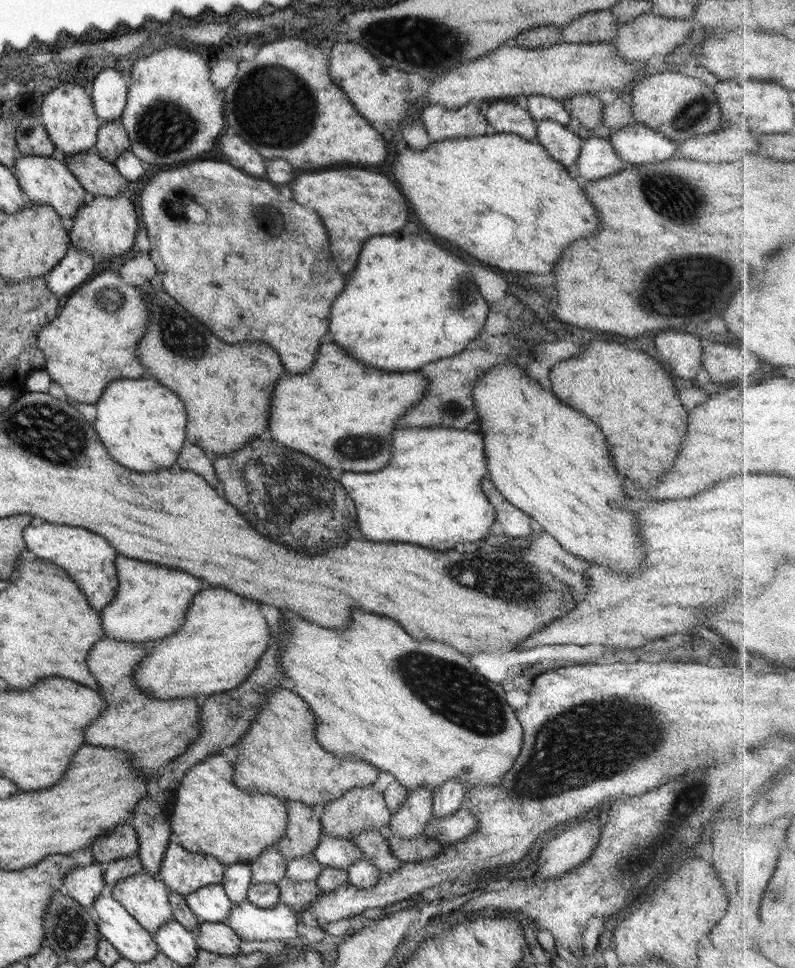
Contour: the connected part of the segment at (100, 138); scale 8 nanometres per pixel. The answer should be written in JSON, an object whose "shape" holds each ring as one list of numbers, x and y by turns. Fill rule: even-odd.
{"shape":[[120,120,102,124,97,132,94,151,104,160,114,163,116,157,130,149,130,139]]}

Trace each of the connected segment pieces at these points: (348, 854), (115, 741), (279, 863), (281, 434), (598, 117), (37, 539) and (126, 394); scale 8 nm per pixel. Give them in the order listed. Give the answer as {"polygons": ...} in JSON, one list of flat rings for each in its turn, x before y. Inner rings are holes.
{"polygons":[[[320,835,320,842,314,849,314,857,322,866,346,869,358,859,365,857,364,852,350,839]],[[102,638,90,650,86,664,96,678,106,707,100,717,84,729,83,740,91,746,113,749,127,755,134,762,133,770,144,779,153,777,170,761,176,759,200,733,200,706,195,698,164,700,148,696,134,682,134,669,146,657,146,648,138,642,122,642]],[[272,845,248,863,251,870,251,882,263,884,264,882,277,884,285,878,286,858,280,853,278,846]],[[332,342,320,343,314,364,308,374,284,374,278,378,274,392,272,392,272,408,270,408,270,422,268,432,272,440,280,442,282,446,308,454,316,462,328,468,342,468,350,472,368,472,368,470,382,470,388,460,386,446,390,444,392,428,396,426,398,418,416,406,424,397,424,390,428,386,418,372,398,374,398,372,380,372,356,362,344,350,340,350]],[[576,94,561,100,564,109,577,119,579,123,589,129,599,127,603,124,602,109,605,104,597,94]],[[48,522,40,526,28,525,26,530,23,530,23,536,26,548,32,550,38,558,54,562,56,566,66,570,66,574,80,586,92,608,102,610,106,604,110,604,110,601,116,598,118,582,116,582,114,558,118,552,102,536,84,528,54,526]],[[122,378,104,390,96,408,98,416,94,428,116,462,136,472,154,472,170,468,176,462,178,452,186,442,186,412,184,404,176,394,172,394,172,390,156,380]]]}

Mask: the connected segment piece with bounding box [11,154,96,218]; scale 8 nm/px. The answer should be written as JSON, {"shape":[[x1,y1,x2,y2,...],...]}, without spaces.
{"shape":[[18,154,11,171,27,196,29,204,44,203,50,205,62,218,74,218,80,207,96,199,94,194,88,193,78,182,72,171,68,170,66,162,61,162,54,157]]}

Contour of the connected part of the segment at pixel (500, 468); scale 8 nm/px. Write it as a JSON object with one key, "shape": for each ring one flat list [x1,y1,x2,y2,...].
{"shape":[[510,361,486,369,474,382,472,398,480,420,487,470,494,486,516,508,542,525,569,554,604,564,614,572,634,572,644,558,644,548,636,536,634,514,624,506,622,480,612,466,604,434,584,414,562,404,552,392,528,378,522,365]]}

